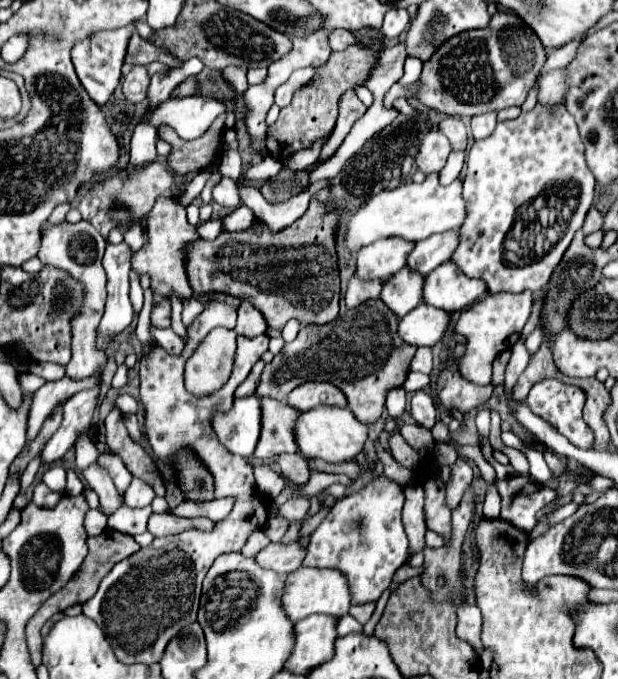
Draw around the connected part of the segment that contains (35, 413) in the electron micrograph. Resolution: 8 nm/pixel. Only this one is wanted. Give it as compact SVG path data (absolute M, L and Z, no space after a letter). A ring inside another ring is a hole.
M68 376L60 378L60 380L52 380L46 382L40 390L36 390L32 394L32 404L30 404L30 412L28 412L28 434L26 434L26 444L30 444L44 420L54 412L54 408L58 408L62 402L66 402L68 398L72 398L76 392L94 386L94 378L82 378L82 380L72 380Z

